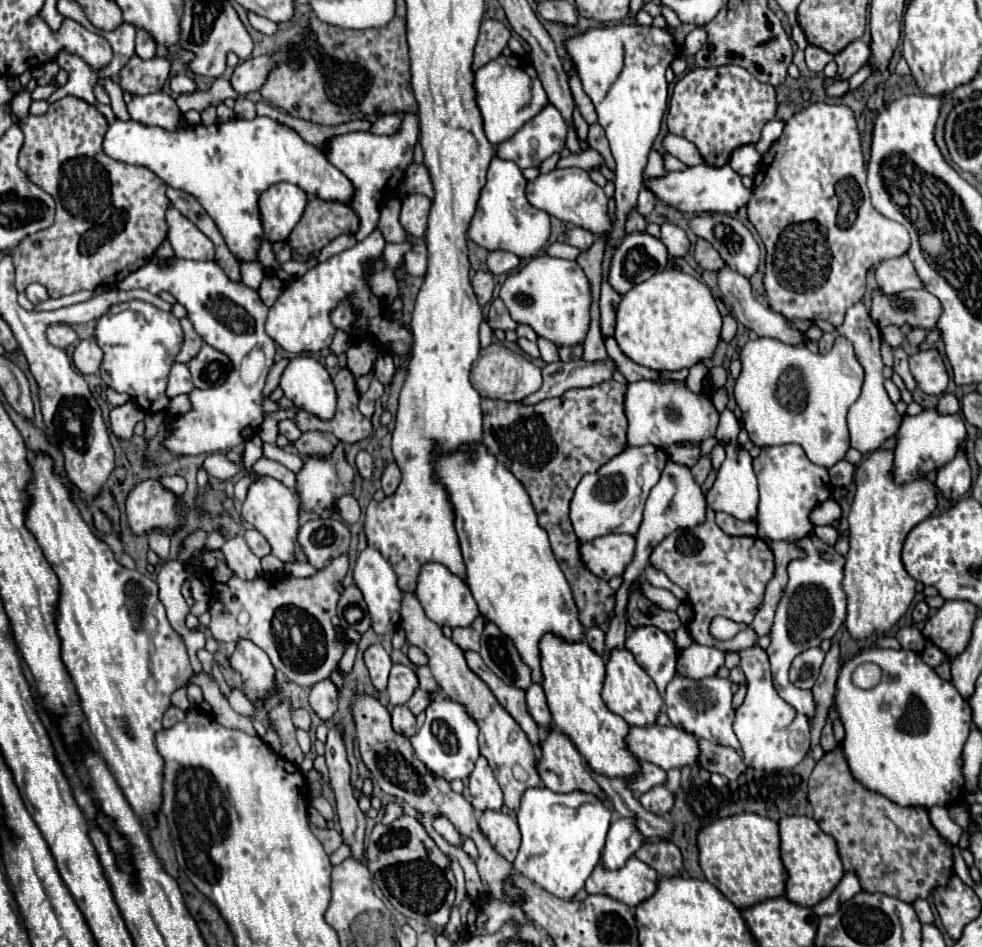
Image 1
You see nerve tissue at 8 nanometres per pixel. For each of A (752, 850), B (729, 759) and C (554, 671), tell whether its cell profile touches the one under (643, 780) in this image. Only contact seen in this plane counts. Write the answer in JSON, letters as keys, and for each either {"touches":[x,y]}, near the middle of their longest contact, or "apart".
{"A":"apart","B":"apart","C":{"touches":[637,774]}}

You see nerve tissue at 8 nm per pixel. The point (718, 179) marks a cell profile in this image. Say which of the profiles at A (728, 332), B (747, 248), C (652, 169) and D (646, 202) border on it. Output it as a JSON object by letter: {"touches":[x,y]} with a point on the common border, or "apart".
{"A":"apart","B":{"touches":[714,212]},"C":{"touches":[656,177]},"D":{"touches":[651,191]}}

